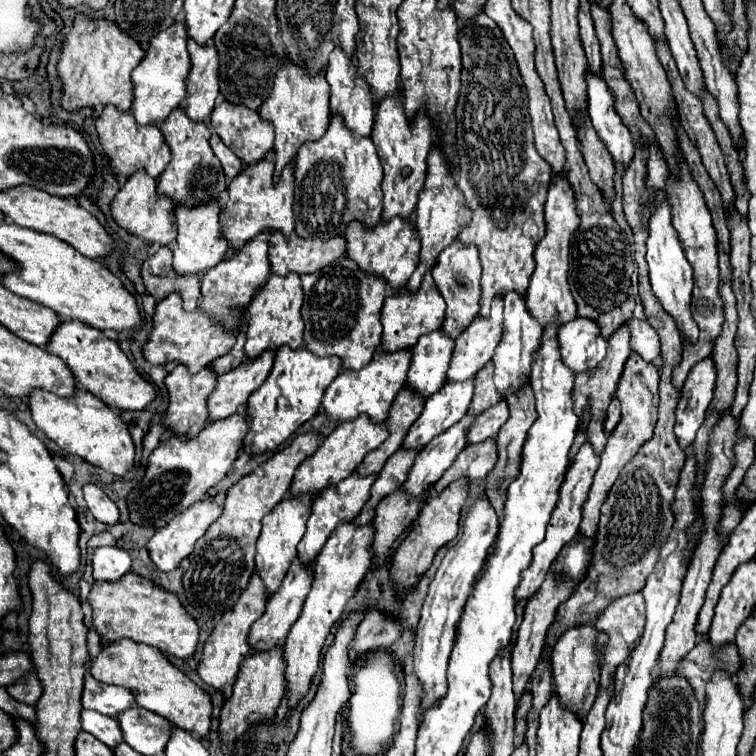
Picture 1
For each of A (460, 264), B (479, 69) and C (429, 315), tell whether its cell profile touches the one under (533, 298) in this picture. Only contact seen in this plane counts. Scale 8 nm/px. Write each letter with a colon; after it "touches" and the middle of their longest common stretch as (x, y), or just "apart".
A: apart
B: touches (540, 239)
C: apart

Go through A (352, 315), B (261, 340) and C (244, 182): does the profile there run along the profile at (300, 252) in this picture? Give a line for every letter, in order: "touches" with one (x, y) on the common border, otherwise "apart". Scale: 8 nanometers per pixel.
A: touches (322, 267)
B: touches (287, 274)
C: touches (282, 234)

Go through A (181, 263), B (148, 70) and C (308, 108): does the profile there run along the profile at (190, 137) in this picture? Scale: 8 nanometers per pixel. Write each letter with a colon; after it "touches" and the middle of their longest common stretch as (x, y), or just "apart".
A: touches (196, 206)
B: touches (170, 114)
C: apart

